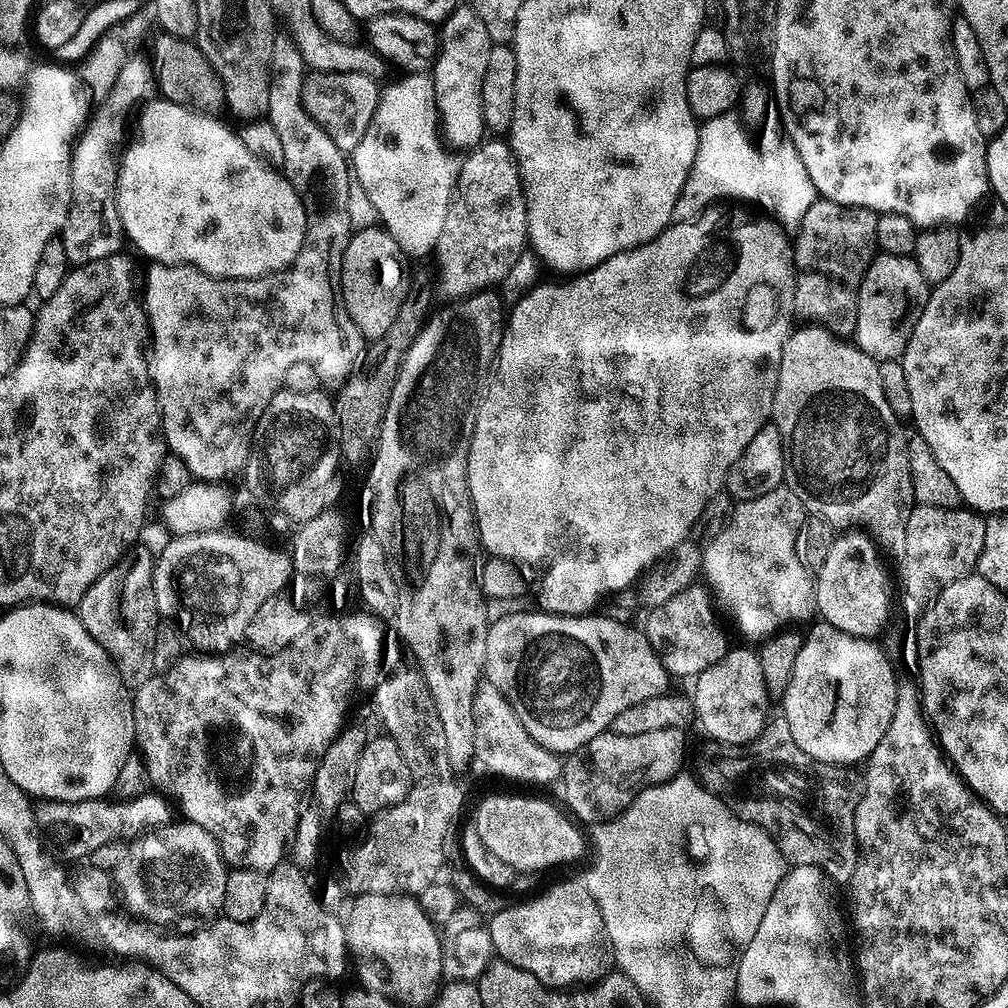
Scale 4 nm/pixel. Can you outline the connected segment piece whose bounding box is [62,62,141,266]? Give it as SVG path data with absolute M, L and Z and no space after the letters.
M128 62L118 74L113 88L103 97L104 105L97 110L96 114L94 112L91 115L92 121L91 118L87 121L88 130L81 138L80 145L76 144L72 151L72 169L70 170L72 201L62 233L69 265L89 264L107 256L117 255L121 251L120 240L122 244L124 227L120 224L116 209L114 185L118 158L115 152L121 143L120 127L124 124L124 115L132 107L135 109L141 103L139 100L140 68L133 62Z

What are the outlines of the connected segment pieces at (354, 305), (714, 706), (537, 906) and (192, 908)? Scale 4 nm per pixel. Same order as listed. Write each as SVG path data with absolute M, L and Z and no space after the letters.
M383 227L353 231L348 239L342 258L340 289L346 310L365 341L375 342L384 337L390 322L394 322L394 314L398 314L398 306L404 301L406 272L404 276L404 264L400 259L402 253L399 246Z
M729 647L728 653L714 666L702 670L695 677L696 689L690 693L694 720L704 727L704 732L717 745L739 744L747 746L759 739L770 723L768 696L770 689L762 670L759 651Z
M564 880L533 900L509 903L508 908L486 920L499 959L534 974L538 982L557 990L602 980L614 964L598 902L594 902L587 884L576 880Z
M173 822L165 828L153 828L150 834L137 836L128 844L126 862L116 868L114 883L123 903L125 900L136 911L133 913L139 914L161 930L172 930L175 924L196 926L199 920L211 922L223 913L229 871L229 865L225 864L220 848L210 833L197 824Z

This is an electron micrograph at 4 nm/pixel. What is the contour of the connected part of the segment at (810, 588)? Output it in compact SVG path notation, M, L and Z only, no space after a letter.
M787 486L770 490L762 498L746 500L735 505L727 527L722 534L711 537L703 545L704 566L703 579L707 587L729 608L732 616L740 626L740 632L755 642L763 642L769 636L775 636L790 620L804 620L814 608L814 576L803 560L798 558L796 543L798 530L804 525L806 513L798 494L791 492Z

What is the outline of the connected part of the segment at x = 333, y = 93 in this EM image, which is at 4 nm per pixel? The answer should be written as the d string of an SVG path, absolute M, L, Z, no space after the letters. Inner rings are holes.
M315 72L305 75L302 100L306 110L326 134L346 154L351 154L362 142L362 134L370 126L374 118L374 110L378 110L380 101L381 85L371 80L363 73L330 73Z

